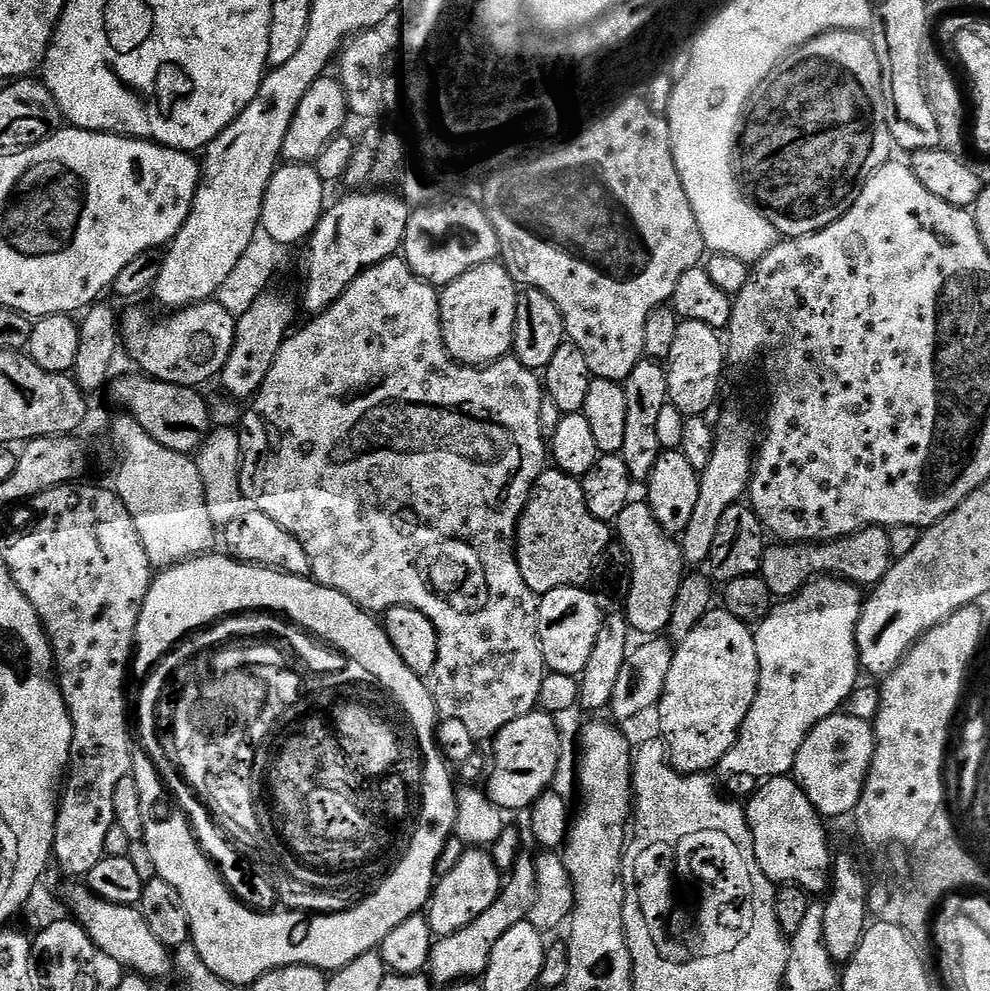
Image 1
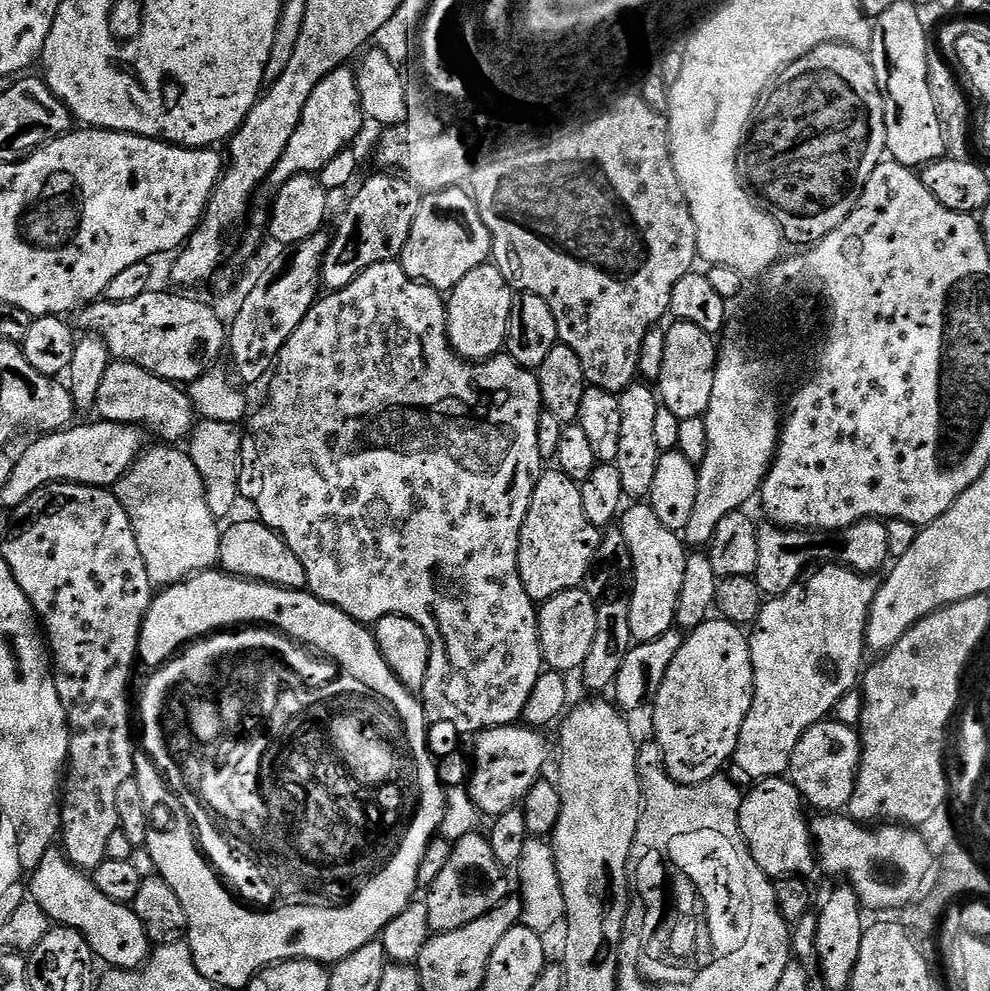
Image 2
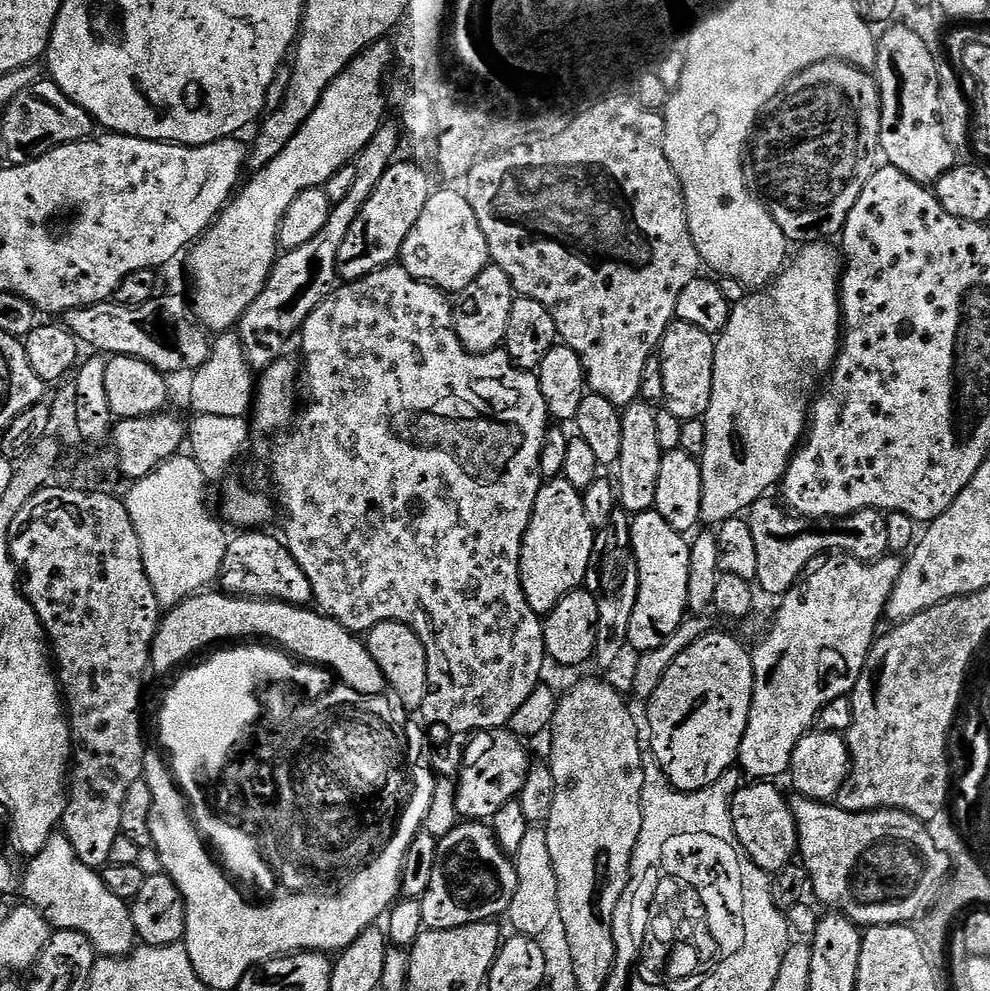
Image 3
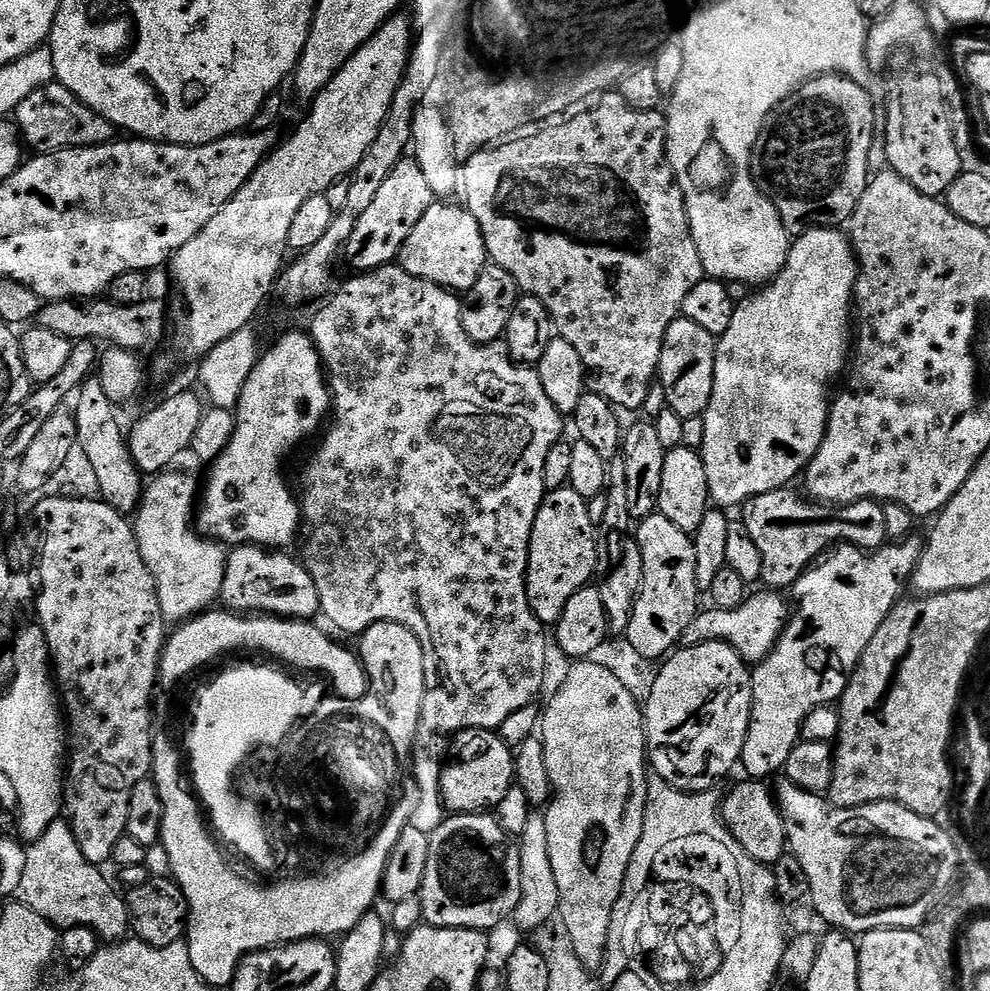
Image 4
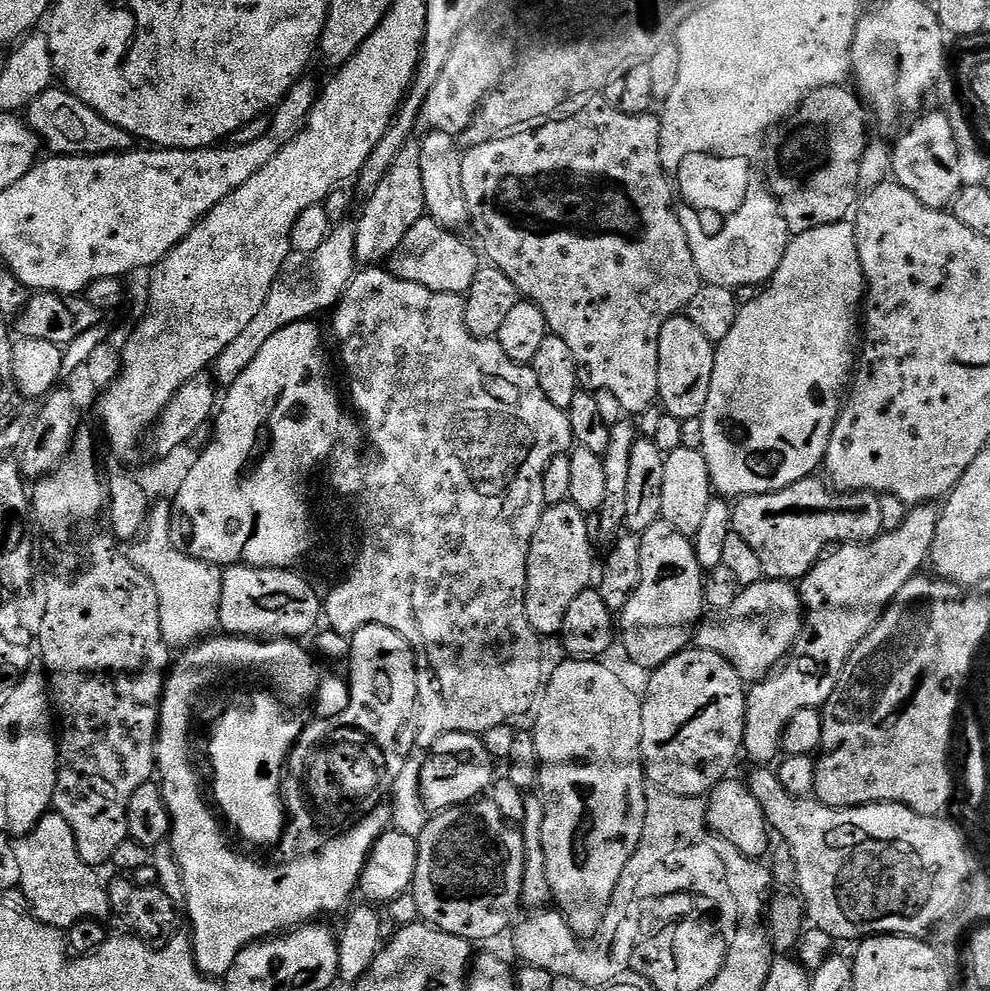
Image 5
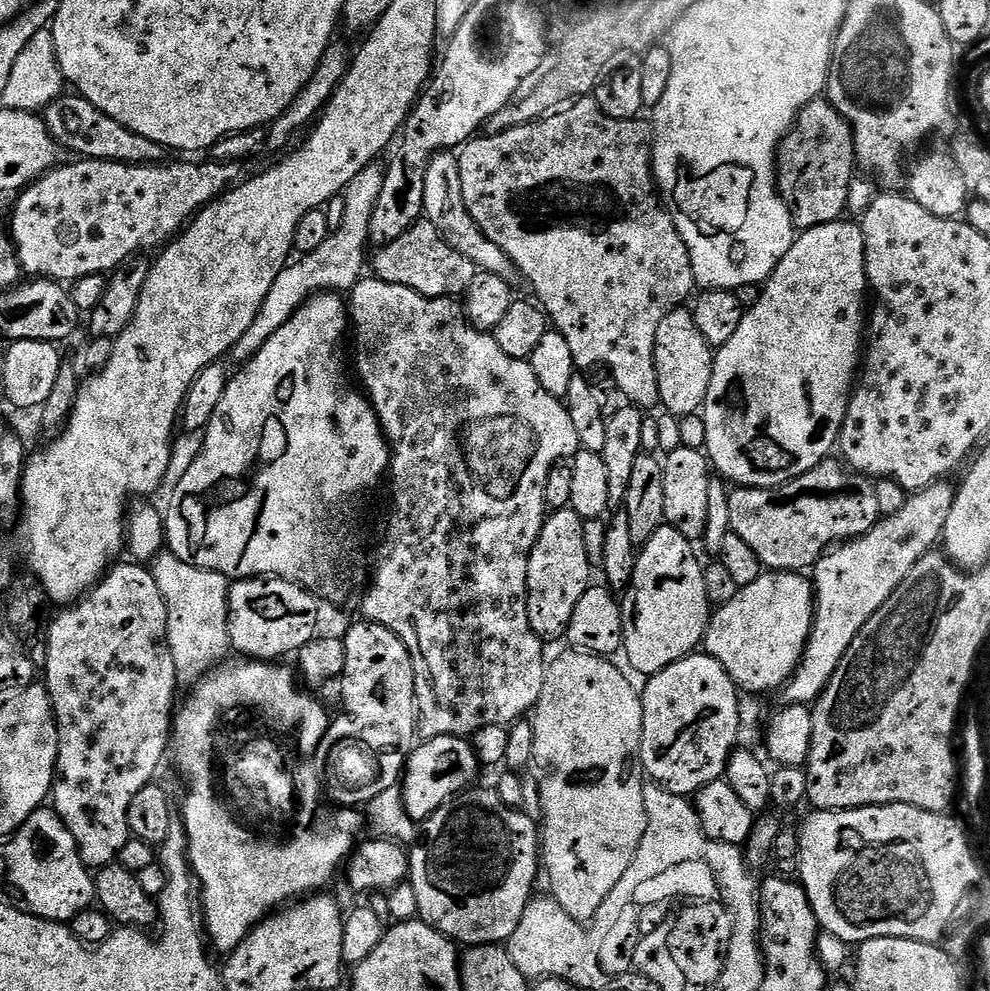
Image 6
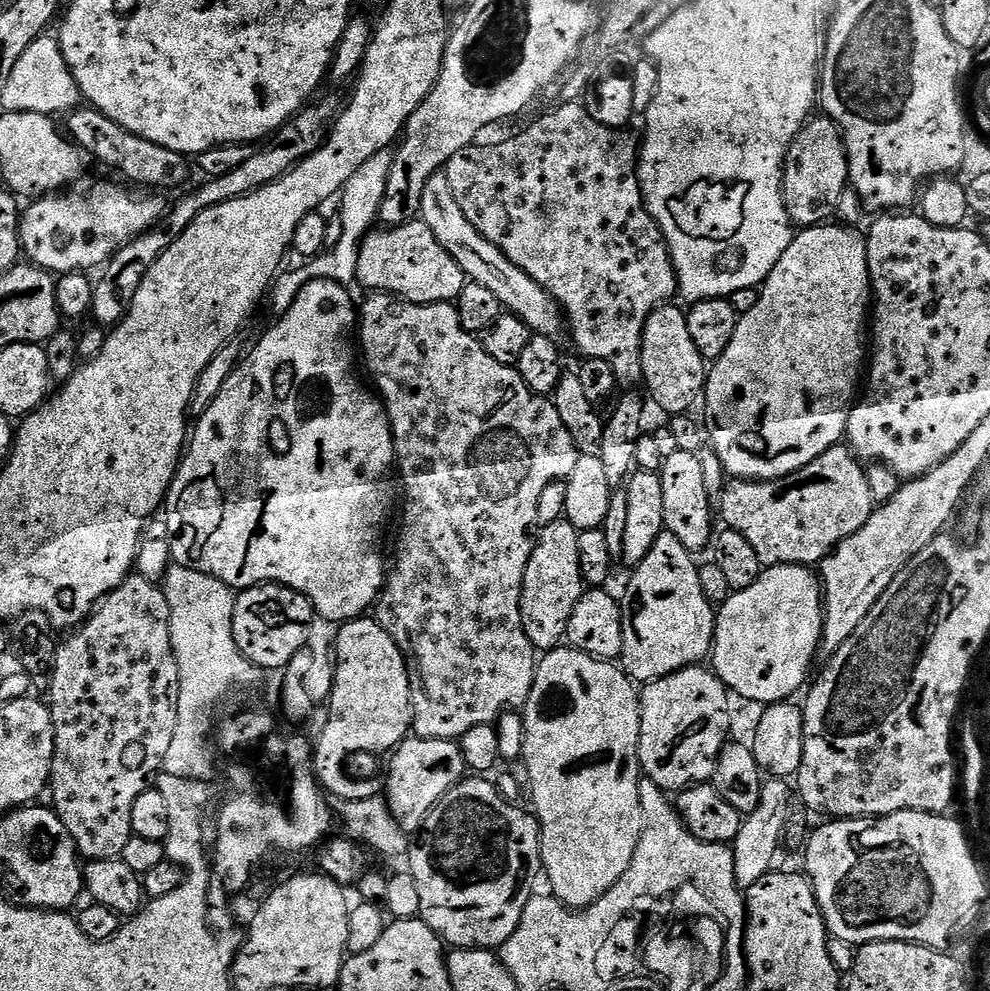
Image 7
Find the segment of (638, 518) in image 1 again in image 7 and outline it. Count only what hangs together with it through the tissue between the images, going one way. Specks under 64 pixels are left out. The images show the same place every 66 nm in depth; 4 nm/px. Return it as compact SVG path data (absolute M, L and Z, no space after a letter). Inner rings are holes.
M668 531L663 532L658 538L658 542L654 542L654 546L650 549L650 554L646 554L646 558L642 558L642 562L637 568L631 569L632 577L628 580L628 589L622 595L622 603L620 605L620 613L622 614L622 650L620 651L620 660L624 673L628 675L637 685L643 686L651 684L653 680L661 680L670 674L674 674L683 668L691 668L700 666L705 663L712 655L712 643L714 642L714 634L716 633L716 614L717 609L706 598L706 594L702 594L702 581L698 578L700 569L693 553L686 550L686 546L682 546L682 542L678 542L678 538L674 538L674 534Z

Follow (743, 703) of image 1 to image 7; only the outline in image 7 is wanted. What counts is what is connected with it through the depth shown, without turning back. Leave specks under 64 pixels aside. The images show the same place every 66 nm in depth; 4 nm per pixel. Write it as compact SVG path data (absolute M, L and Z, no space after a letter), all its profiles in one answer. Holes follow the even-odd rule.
M704 666L683 668L661 680L643 685L640 693L640 767L643 775L669 794L679 794L693 784L711 781L720 751L729 743L728 689L719 676Z

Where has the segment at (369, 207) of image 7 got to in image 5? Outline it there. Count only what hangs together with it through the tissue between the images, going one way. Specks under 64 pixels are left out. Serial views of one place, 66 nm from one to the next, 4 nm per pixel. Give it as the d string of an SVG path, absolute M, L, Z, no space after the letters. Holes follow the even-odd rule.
M352 222L335 225L326 242L322 242L322 246L311 253L308 273L301 280L296 280L293 284L278 282L272 287L266 302L262 302L262 310L258 310L258 315L250 321L250 326L246 326L246 330L242 330L242 334L238 334L238 338L234 338L234 342L230 342L230 346L226 346L226 350L222 350L222 354L216 359L214 376L221 385L233 384L238 374L242 374L242 370L246 370L246 366L254 362L258 350L262 350L262 346L266 346L266 342L270 342L274 334L278 334L278 330L286 330L286 326L294 322L311 320L319 317L319 312L327 313L335 309L358 271L356 230L357 225Z

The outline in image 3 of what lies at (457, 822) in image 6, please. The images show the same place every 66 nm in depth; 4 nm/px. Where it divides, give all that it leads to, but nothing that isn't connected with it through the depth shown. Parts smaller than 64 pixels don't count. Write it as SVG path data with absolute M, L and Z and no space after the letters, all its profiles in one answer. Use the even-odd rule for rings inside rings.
M460 822L436 845L436 865L430 886L420 900L424 927L450 930L483 920L495 921L507 913L518 890L513 857L500 848L491 827L484 822Z

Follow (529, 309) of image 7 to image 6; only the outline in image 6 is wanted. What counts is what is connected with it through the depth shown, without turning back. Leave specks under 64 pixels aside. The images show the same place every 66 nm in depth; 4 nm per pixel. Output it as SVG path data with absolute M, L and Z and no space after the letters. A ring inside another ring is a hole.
M451 151L437 152L428 161L426 174L423 180L423 210L425 219L438 229L444 241L454 247L479 271L507 277L512 263L504 252L498 250L492 242L485 238L480 228L470 217L466 209L465 199L462 197L460 162Z

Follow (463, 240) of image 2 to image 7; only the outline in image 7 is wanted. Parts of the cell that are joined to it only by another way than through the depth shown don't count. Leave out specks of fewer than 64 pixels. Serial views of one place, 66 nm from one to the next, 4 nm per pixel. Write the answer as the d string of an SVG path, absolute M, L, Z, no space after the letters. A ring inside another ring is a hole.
M420 218L397 228L384 226L369 232L360 243L356 280L367 290L399 296L401 301L410 304L455 302L466 283L458 262L442 248L433 231Z

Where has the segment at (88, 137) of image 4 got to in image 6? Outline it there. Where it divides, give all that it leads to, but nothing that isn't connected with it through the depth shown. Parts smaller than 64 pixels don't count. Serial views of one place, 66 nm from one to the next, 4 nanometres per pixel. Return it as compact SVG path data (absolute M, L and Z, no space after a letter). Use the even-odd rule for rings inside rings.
M61 94L42 112L49 134L61 149L69 148L70 151L77 152L77 157L86 160L105 160L119 164L158 164L165 159L165 149L158 142L150 142L150 138L142 138L142 134L126 130L122 122L114 122L110 114L102 114L98 106L94 106L83 96L68 95Z

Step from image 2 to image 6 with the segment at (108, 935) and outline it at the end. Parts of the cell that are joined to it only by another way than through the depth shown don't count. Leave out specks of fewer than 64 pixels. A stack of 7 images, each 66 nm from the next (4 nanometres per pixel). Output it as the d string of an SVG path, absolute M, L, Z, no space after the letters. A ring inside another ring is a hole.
M51 807L39 808L32 814L16 831L16 835L7 841L6 847L8 847L8 872L12 875L12 884L24 895L23 903L33 916L41 916L43 920L70 922L87 908L93 907L96 900L96 882L93 873L89 865L82 862L80 851L74 842L74 834L70 834L60 815Z

